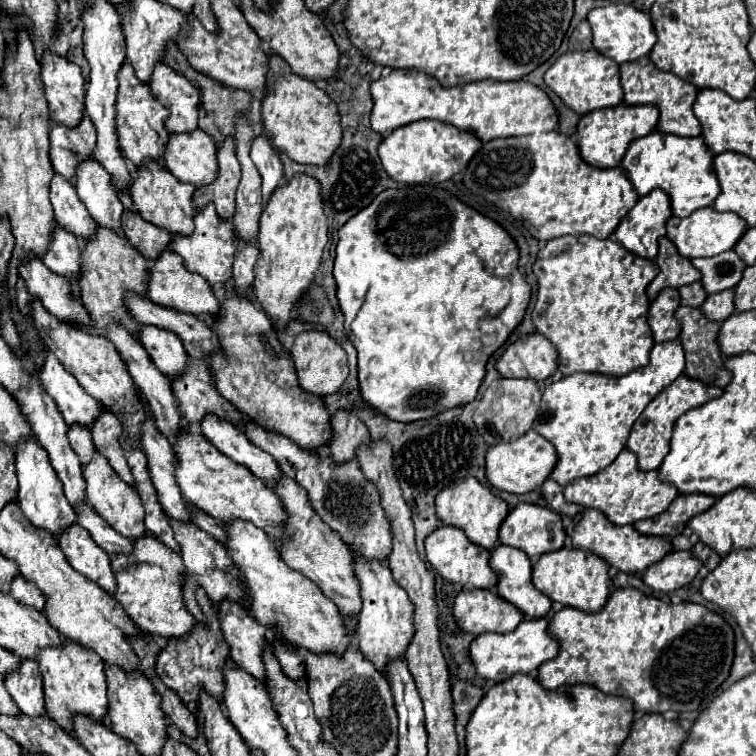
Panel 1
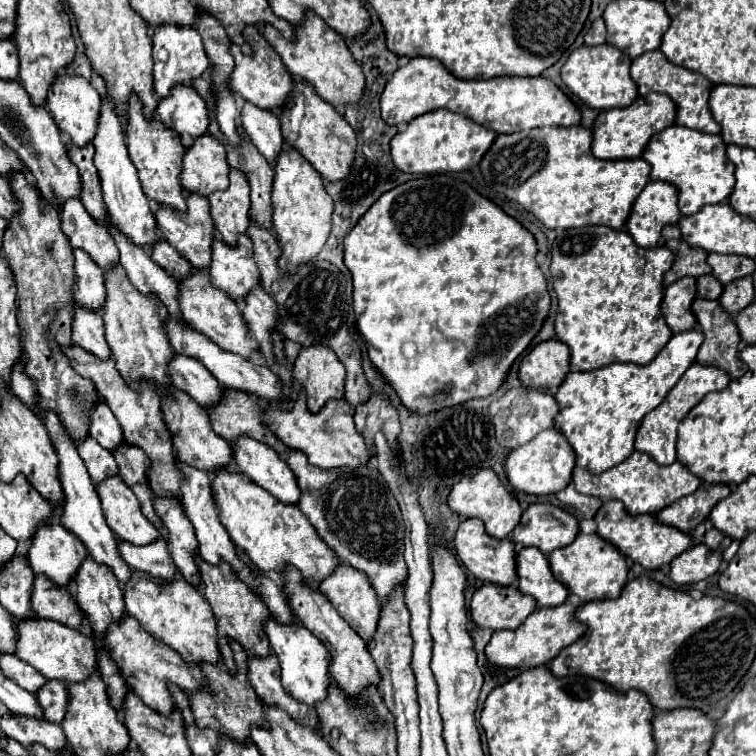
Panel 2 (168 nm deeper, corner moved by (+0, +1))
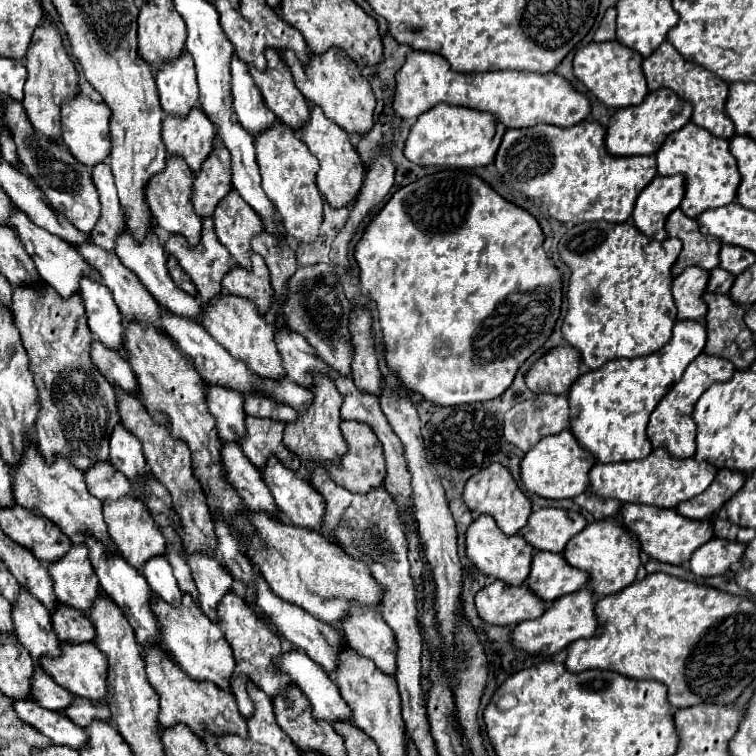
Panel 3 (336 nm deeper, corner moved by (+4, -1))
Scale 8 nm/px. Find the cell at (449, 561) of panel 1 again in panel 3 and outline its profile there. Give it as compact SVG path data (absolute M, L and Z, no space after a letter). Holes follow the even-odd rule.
M480 515L466 531L466 555L468 555L468 559L484 575L492 575L496 579L502 579L508 585L522 585L528 579L534 551L536 549L526 545L522 535L510 535L510 537L504 535L490 515Z

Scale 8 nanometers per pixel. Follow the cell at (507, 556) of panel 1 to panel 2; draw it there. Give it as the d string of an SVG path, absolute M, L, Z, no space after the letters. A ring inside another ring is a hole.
M524 547L516 553L518 591L536 599L538 607L554 607L566 601L568 591L558 583L548 567L548 557L536 547Z

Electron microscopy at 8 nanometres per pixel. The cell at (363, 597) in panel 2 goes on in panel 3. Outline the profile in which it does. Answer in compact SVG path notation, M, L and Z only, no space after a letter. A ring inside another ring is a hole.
M352 605L352 613L342 621L342 629L354 653L372 659L382 673L394 675L398 645L394 631L386 625L378 609Z

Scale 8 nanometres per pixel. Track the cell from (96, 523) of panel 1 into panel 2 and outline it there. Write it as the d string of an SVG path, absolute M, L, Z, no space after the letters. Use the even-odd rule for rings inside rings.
M118 539L118 553L126 561L130 569L150 573L152 577L162 577L170 581L174 573L178 571L170 559L170 553L166 551L166 543L162 539L156 539L154 543L148 545L132 545L126 541Z

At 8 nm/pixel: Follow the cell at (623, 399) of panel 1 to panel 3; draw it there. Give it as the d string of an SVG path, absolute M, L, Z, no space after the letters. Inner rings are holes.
M676 321L672 329L672 339L656 353L636 359L614 359L602 365L596 371L584 373L572 385L568 393L570 401L570 427L578 437L582 447L586 447L598 463L622 463L630 459L644 459L652 453L650 439L646 437L646 427L652 411L660 403L660 399L670 391L670 387L682 377L686 367L704 351L706 345L706 325L702 321Z

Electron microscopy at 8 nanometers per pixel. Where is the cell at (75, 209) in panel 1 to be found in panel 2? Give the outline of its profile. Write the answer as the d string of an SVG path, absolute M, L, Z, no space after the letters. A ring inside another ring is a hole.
M80 199L62 203L62 231L72 247L84 249L100 267L110 269L118 263L118 247L102 223L90 219Z

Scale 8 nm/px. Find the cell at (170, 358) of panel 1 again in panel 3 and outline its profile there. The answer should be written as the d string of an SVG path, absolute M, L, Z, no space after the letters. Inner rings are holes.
M208 385L206 397L210 413L216 417L216 425L222 433L222 439L238 443L246 435L244 397L218 385Z

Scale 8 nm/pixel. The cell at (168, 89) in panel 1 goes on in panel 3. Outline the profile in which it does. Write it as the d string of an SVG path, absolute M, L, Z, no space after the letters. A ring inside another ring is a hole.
M192 109L186 119L168 117L162 123L162 139L168 155L182 157L188 167L198 173L206 157L212 153L214 125L204 111Z

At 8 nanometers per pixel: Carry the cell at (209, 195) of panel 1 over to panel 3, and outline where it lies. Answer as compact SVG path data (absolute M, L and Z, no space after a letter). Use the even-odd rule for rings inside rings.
M232 189L214 211L214 231L218 241L230 251L234 265L250 269L250 241L262 231L262 219Z

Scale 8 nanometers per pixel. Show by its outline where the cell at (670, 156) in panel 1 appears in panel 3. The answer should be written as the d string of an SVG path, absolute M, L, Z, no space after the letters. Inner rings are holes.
M688 123L684 129L668 135L664 145L656 151L658 175L684 175L686 177L686 195L680 209L688 217L698 217L708 209L722 207L736 199L736 191L740 185L738 165L730 153L728 141L714 137L710 131Z

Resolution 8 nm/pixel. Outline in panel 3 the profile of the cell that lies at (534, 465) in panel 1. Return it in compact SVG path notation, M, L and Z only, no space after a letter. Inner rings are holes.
M566 429L558 435L542 439L534 449L530 449L522 461L522 481L530 493L536 493L546 499L572 499L584 493L590 485L588 473L594 465L590 451L578 445L578 439Z

